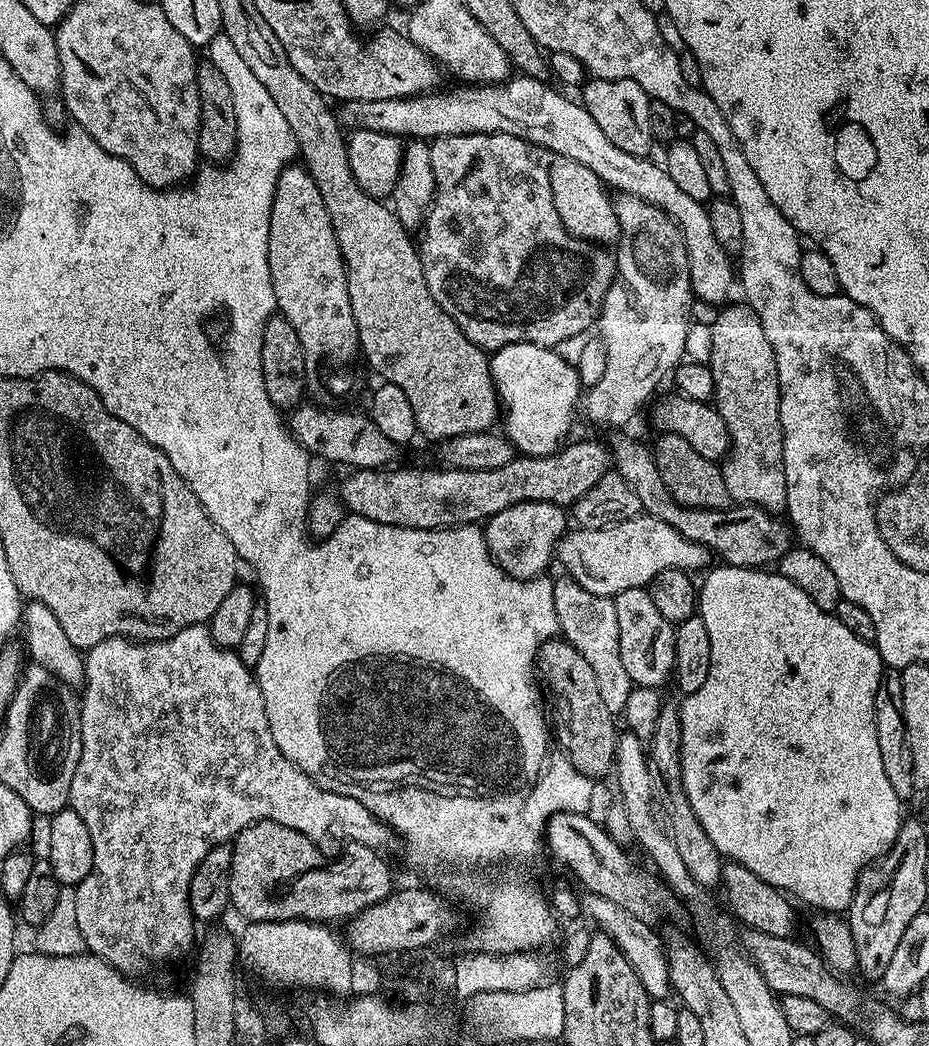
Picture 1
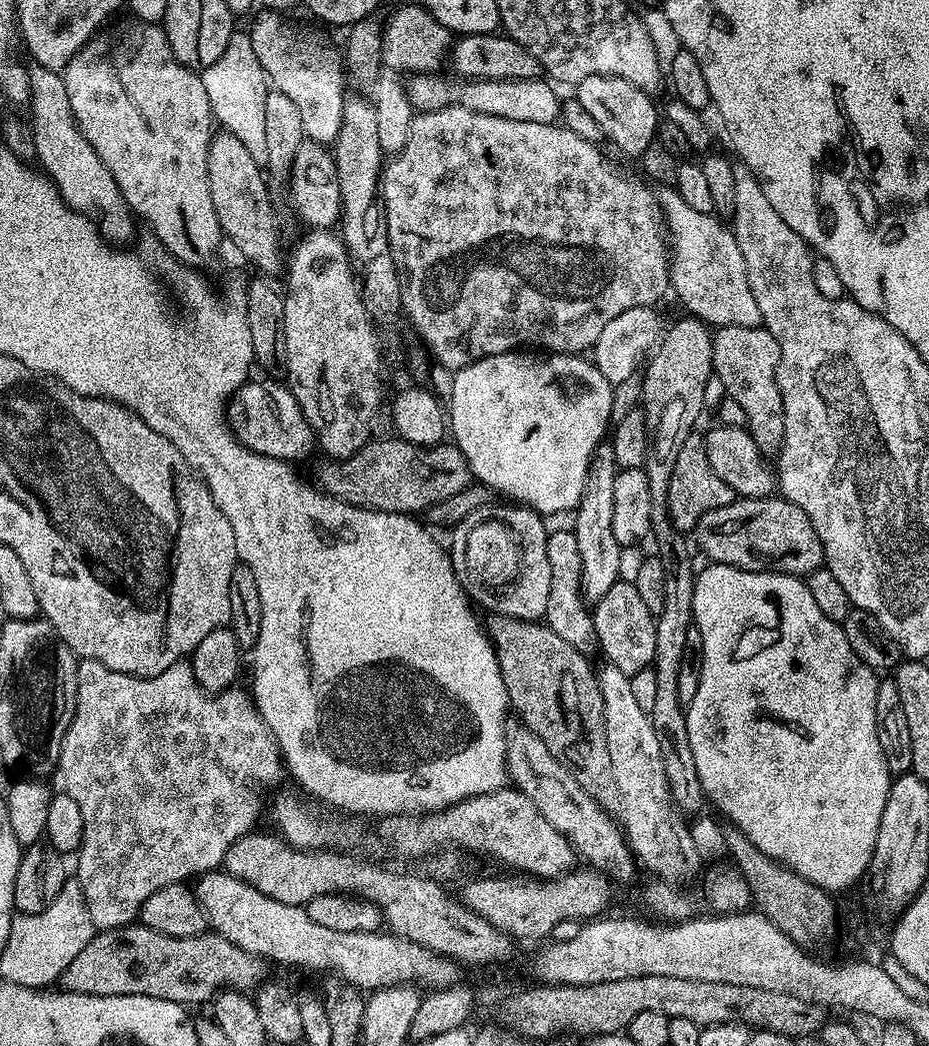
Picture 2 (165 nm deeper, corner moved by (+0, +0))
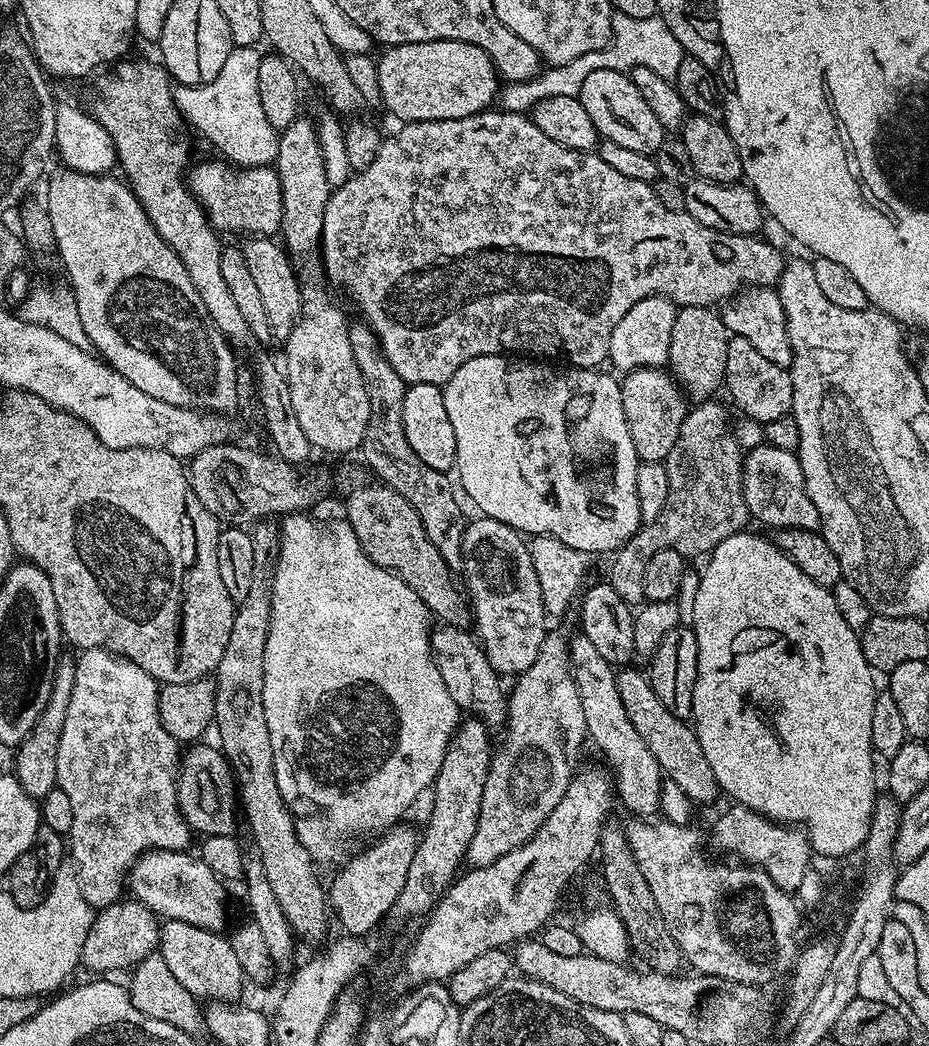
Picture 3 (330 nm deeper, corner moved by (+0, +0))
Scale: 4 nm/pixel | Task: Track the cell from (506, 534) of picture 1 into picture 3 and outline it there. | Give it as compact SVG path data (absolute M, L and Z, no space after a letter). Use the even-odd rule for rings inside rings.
M483 514L475 518L477 520L469 519L465 523L462 534L462 584L470 601L475 631L480 631L479 643L482 645L482 656L487 667L493 668L496 675L501 678L515 678L520 673L530 670L530 666L534 666L534 658L538 658L544 641L546 613L542 602L542 590L538 586L534 562L530 560L528 540L506 522L498 522Z

